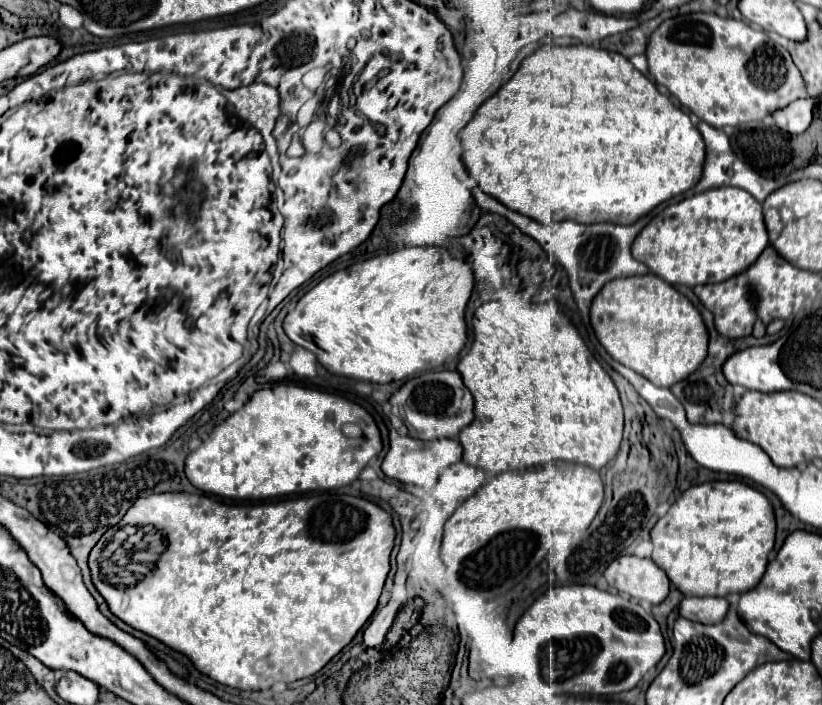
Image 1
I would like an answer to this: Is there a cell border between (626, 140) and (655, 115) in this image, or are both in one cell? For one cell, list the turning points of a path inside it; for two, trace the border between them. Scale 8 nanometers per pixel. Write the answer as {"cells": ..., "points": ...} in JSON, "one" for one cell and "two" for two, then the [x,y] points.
{"cells":"one","points":[[655,133]]}

